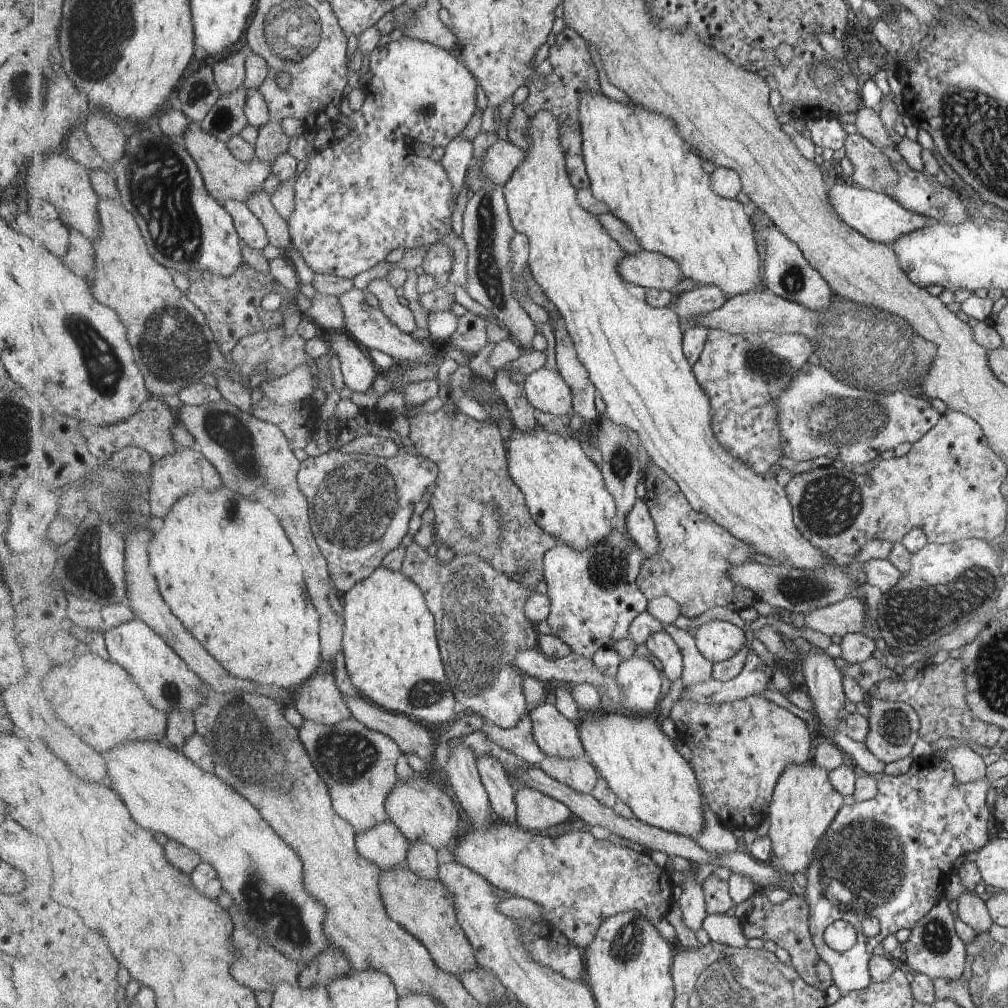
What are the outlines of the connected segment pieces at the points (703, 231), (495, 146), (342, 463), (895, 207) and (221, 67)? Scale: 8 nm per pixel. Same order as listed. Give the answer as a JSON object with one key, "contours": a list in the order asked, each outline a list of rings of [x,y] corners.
{"contours":[[[[587,89],[582,94],[579,107],[579,120],[582,132],[583,154],[586,169],[590,176],[590,188],[593,194],[599,200],[605,201],[610,206],[610,212],[617,215],[625,224],[631,227],[631,230],[636,234],[636,237],[644,246],[645,250],[666,254],[669,258],[675,259],[681,265],[684,278],[693,280],[695,287],[715,285],[722,288],[728,294],[729,298],[738,294],[751,293],[757,290],[757,288],[762,288],[765,280],[761,280],[761,276],[759,276],[761,254],[759,254],[759,250],[757,250],[756,233],[753,231],[753,225],[751,224],[751,219],[749,219],[750,207],[742,204],[739,200],[726,199],[714,190],[714,186],[712,185],[712,173],[707,172],[707,170],[703,168],[703,158],[695,152],[691,145],[689,146],[689,143],[687,144],[687,141],[680,134],[676,122],[670,116],[650,111],[643,105],[633,102],[631,98],[630,101],[632,103],[622,104],[593,89]]],[[[498,139],[487,150],[478,167],[470,167],[466,182],[473,185],[481,183],[480,178],[504,187],[510,176],[523,164],[526,152],[507,139]]],[[[373,422],[368,432],[385,438],[391,436],[399,447],[397,456],[389,458],[365,453],[358,455],[335,449],[319,457],[308,457],[302,462],[302,468],[298,474],[299,486],[308,498],[313,536],[319,538],[324,553],[327,553],[330,577],[334,586],[344,593],[348,593],[358,582],[369,578],[385,562],[387,554],[401,546],[405,534],[409,532],[409,520],[415,512],[415,506],[423,500],[423,494],[436,484],[440,471],[431,459],[421,454],[415,456],[407,452],[405,446],[400,443],[399,435],[391,432],[389,426],[386,428]]],[[[834,180],[831,186],[830,199],[839,216],[855,230],[876,243],[891,244],[897,237],[923,228],[929,222],[922,214],[902,207],[885,192],[879,193],[838,180]]],[[[243,52],[231,53],[213,65],[216,83],[223,95],[237,90],[246,79],[246,57]]]]}

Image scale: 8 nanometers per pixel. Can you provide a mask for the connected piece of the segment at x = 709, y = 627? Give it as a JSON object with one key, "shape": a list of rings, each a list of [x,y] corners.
{"shape":[[[714,620],[701,625],[695,639],[703,656],[714,663],[729,661],[743,647],[748,638],[745,630],[733,622]]]}

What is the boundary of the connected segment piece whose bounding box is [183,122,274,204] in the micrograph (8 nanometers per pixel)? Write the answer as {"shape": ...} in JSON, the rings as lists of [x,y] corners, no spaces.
{"shape":[[[190,122],[188,129],[184,132],[183,142],[195,162],[198,162],[210,194],[222,204],[231,199],[248,202],[248,198],[255,191],[263,188],[265,180],[274,172],[272,162],[261,160],[257,156],[249,162],[239,160],[231,152],[228,143],[223,142],[223,139],[218,136],[204,131],[200,123]]]}

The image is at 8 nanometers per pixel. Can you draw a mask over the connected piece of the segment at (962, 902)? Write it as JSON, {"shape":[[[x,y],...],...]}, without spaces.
{"shape":[[[964,890],[956,900],[959,919],[967,926],[970,926],[976,933],[984,933],[991,929],[993,922],[986,904],[977,897],[975,892]]]}

